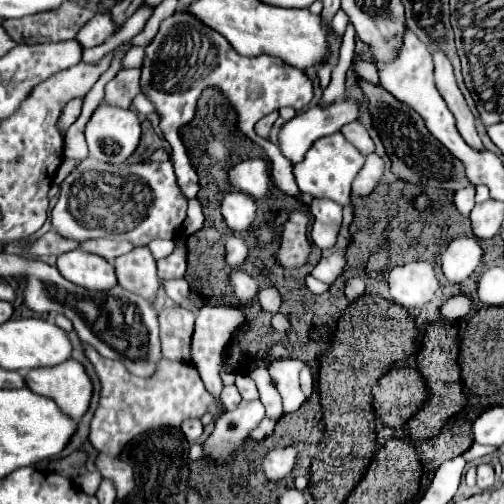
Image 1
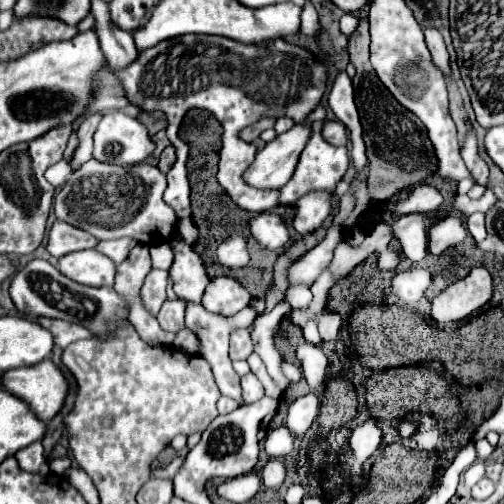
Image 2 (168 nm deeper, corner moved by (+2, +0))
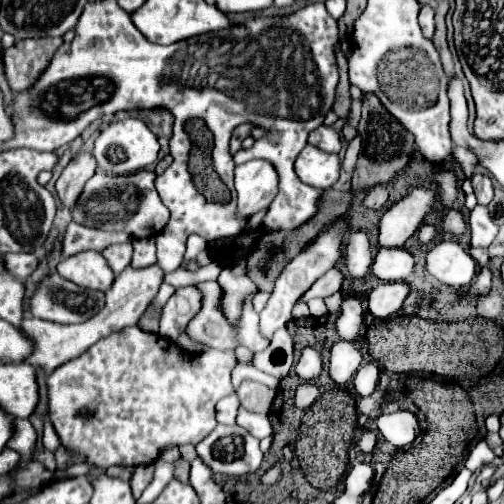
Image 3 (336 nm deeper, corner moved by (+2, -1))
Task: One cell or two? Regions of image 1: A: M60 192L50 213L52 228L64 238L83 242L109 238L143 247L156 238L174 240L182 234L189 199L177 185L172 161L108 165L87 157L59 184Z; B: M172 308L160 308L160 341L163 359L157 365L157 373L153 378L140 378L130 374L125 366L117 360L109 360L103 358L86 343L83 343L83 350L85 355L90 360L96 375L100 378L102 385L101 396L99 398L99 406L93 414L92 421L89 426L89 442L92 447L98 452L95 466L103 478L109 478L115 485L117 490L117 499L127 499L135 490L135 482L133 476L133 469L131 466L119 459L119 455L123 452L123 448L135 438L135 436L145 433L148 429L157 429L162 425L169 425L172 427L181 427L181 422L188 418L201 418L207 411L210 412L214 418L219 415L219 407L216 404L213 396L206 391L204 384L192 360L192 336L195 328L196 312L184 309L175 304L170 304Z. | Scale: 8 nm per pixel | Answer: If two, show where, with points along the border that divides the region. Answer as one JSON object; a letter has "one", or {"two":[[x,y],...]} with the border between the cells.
{"A":"one","B":{"two":[[163,358],[166,357],[174,361],[189,362],[191,364]]}}

